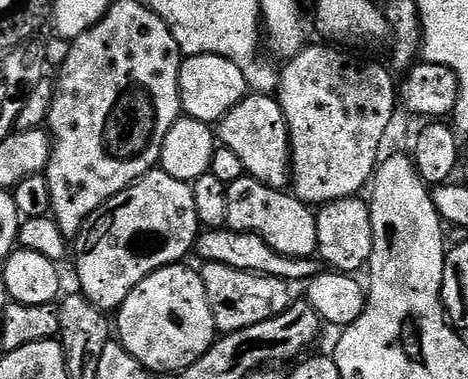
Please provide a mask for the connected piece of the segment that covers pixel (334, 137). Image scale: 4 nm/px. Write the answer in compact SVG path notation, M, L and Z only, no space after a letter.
M317 42L311 46L303 47L302 51L289 57L285 61L286 69L281 69L278 77L278 90L276 99L278 104L284 110L284 118L288 126L288 134L290 135L290 174L292 177L292 192L298 199L305 204L311 206L321 206L323 204L331 204L334 200L343 200L349 196L358 196L359 193L369 185L374 169L380 163L380 155L378 156L378 147L382 144L382 139L386 136L386 131L390 128L390 123L394 120L394 104L396 108L396 80L390 77L391 69L385 68L382 64L373 64L370 60L357 60L354 56L349 56L349 51L339 50L334 46L327 46L325 43Z

